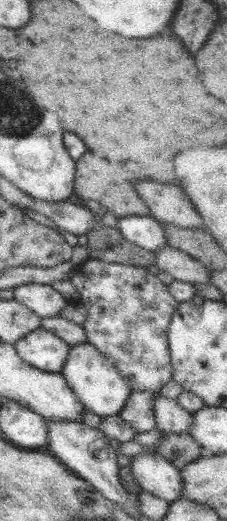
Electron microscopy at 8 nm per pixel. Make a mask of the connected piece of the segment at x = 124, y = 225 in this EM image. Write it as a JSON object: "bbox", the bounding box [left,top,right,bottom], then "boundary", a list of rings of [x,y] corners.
{"bbox":[117,215,166,251],"boundary":[[[138,215],[118,218],[117,230],[130,243],[145,250],[154,251],[158,246],[166,246],[160,223],[150,215],[138,217]]]}

